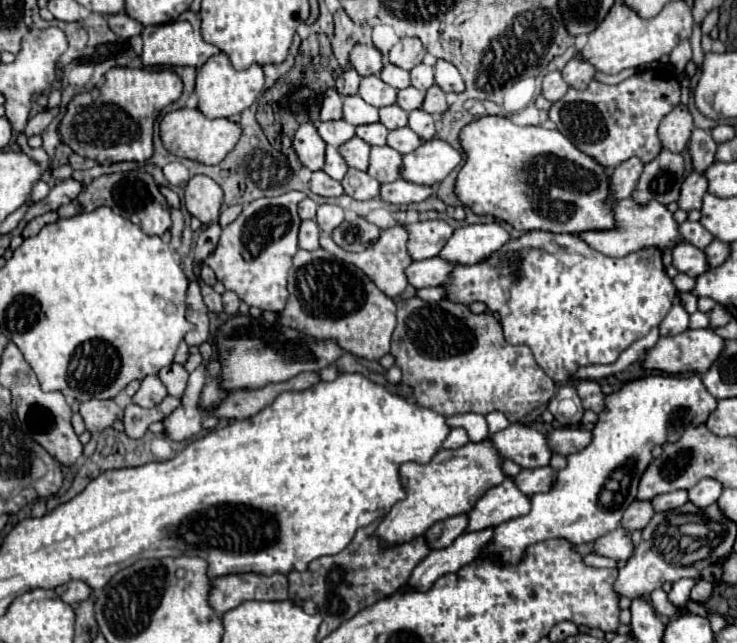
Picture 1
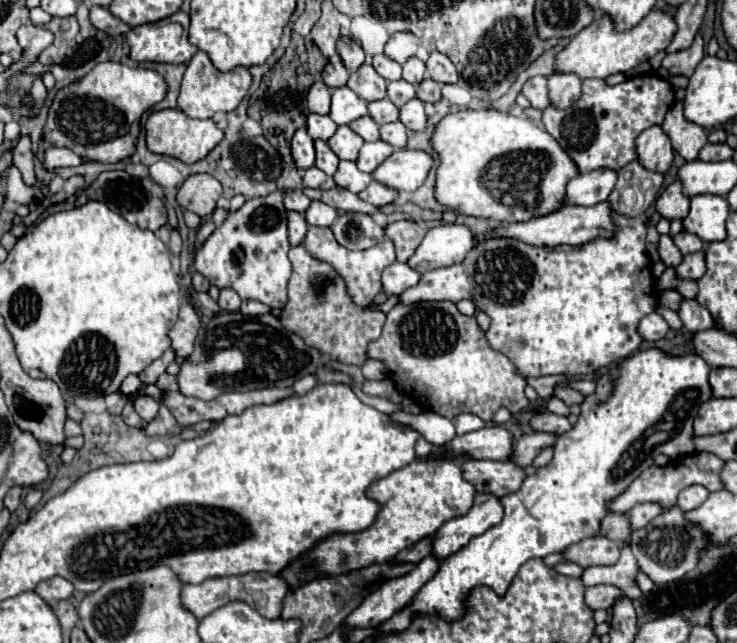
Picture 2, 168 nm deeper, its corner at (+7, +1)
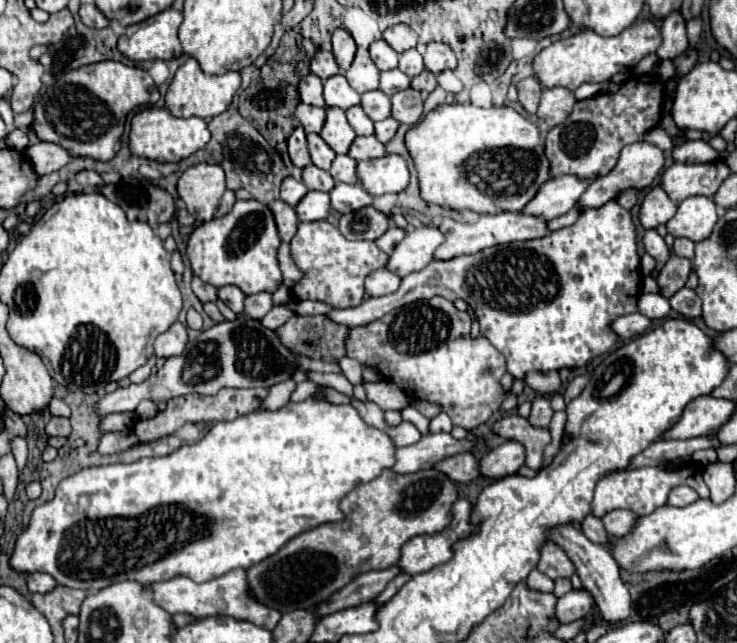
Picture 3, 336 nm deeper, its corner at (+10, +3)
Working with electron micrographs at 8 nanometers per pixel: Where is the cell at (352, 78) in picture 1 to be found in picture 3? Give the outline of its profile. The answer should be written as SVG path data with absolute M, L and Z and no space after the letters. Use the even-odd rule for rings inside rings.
M317 51L315 57L311 59L311 73L315 73L319 79L329 79L339 73L337 61L331 51Z

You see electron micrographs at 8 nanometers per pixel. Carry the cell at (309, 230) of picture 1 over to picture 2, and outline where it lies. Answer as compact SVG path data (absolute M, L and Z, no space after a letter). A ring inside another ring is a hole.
M288 211L288 239L292 247L302 245L306 231L308 231L308 223L304 221L304 215L296 211Z

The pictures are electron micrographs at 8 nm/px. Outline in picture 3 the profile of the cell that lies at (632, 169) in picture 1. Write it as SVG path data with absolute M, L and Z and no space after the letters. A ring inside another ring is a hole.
M575 175L553 177L527 203L523 213L535 215L535 217L541 217L547 221L551 221L559 215L565 215L567 211L571 211L579 203L581 195L585 193L585 189L589 187L591 181L593 179L581 179Z

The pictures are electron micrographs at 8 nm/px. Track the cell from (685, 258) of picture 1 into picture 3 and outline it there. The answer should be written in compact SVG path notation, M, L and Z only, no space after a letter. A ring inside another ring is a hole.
M649 229L643 237L643 245L647 249L647 253L659 263L659 265L665 265L671 257L671 251L667 247L667 243L663 241L663 237L655 231L655 229Z

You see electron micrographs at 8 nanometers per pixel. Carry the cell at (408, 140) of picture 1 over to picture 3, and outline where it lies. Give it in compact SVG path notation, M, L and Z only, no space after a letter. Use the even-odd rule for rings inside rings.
M387 117L383 121L377 121L375 123L375 137L381 141L381 143L389 143L393 137L395 137L395 131L397 131L399 123L393 119L393 117Z

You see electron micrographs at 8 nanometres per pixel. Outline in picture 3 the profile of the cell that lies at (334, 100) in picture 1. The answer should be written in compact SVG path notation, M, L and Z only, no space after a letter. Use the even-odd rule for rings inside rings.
M309 73L307 77L301 79L299 83L299 97L303 103L307 105L315 105L315 107L325 107L325 101L323 101L323 81Z

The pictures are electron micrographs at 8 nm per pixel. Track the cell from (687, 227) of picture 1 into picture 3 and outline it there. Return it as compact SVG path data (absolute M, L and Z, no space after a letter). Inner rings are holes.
M679 237L679 239L675 239L675 243L673 243L673 253L679 255L679 257L693 259L693 247L695 247L695 243L693 243L691 239Z

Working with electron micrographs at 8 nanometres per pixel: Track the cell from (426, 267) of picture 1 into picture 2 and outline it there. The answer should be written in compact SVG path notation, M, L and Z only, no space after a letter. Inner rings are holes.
M392 263L390 267L384 269L382 273L382 291L392 297L402 293L404 289L416 285L420 281L420 273L410 269L406 263Z

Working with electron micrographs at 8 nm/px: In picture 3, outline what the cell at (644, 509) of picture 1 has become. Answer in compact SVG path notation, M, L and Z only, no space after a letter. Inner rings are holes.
M589 515L589 517L581 523L581 527L583 527L585 537L587 537L587 539L591 539L593 543L599 543L599 545L607 543L609 533L605 531L605 527L603 527L603 523L601 523L601 519L599 519L599 517Z

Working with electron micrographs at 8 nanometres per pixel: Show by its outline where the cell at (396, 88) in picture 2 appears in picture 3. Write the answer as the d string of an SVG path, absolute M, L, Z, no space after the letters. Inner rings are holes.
M391 69L391 71L383 71L381 73L381 91L389 97L393 97L397 91L403 91L403 89L409 89L411 85L411 79L401 73L399 69Z

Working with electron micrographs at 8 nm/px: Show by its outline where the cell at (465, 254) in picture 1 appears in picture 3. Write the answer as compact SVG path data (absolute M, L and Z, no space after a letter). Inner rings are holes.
M437 227L407 229L405 239L395 247L389 257L387 269L405 277L413 271L425 269L433 261L433 251L445 241L445 235Z

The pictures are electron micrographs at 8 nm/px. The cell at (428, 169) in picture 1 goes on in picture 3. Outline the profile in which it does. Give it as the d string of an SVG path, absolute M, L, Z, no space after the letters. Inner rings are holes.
M401 155L359 161L357 177L359 183L375 197L383 193L399 193L409 185L409 169Z

